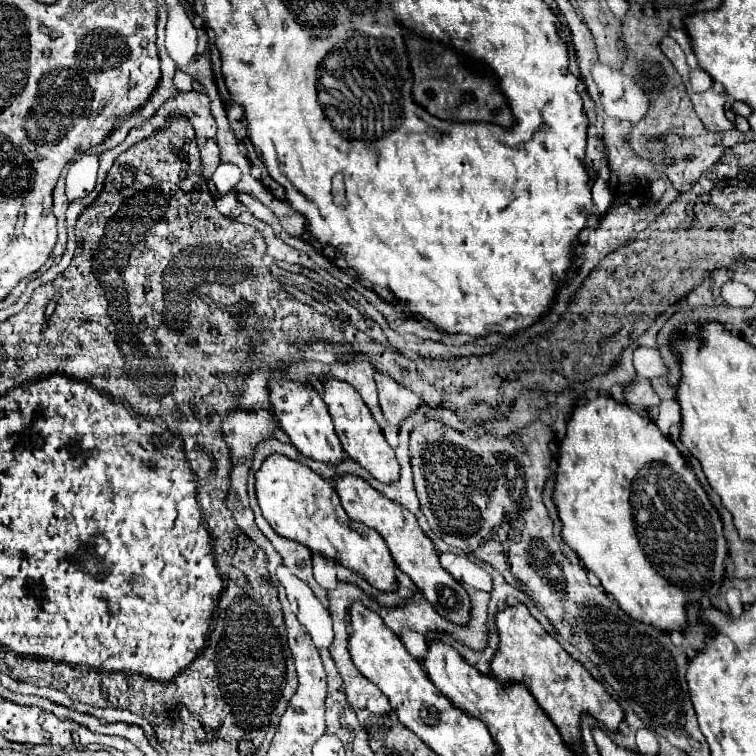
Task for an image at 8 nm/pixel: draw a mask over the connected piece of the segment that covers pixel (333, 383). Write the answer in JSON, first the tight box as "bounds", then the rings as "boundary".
{"bounds":[322,375,400,483],"boundary":[[[328,375],[324,381],[322,381],[322,399],[332,415],[332,421],[334,421],[334,427],[336,427],[336,435],[338,439],[342,441],[342,447],[344,451],[354,459],[358,461],[362,467],[366,467],[378,481],[382,483],[394,483],[398,479],[398,471],[400,471],[400,465],[396,461],[396,455],[394,455],[394,449],[388,445],[388,441],[384,439],[382,431],[380,431],[380,425],[374,421],[372,413],[368,411],[366,403],[360,399],[360,395],[354,391],[352,385]]]}

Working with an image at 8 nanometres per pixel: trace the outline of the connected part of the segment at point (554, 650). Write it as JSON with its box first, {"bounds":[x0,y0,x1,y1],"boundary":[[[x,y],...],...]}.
{"bounds":[492,603,624,751],"boundary":[[[516,603],[496,613],[496,629],[498,629],[498,651],[492,657],[492,673],[502,683],[518,681],[524,683],[544,713],[552,719],[552,723],[562,733],[566,745],[576,751],[580,745],[580,713],[588,711],[606,729],[616,731],[618,723],[624,719],[622,707],[610,697],[610,693],[600,685],[574,657],[570,657],[562,645],[544,631],[544,627],[530,615],[526,605]]]}

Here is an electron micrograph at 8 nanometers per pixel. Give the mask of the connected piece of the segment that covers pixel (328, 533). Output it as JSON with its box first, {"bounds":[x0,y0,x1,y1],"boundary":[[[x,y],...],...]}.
{"bounds":[256,453,396,591],"boundary":[[[278,453],[266,457],[256,471],[256,497],[264,519],[278,535],[304,543],[310,551],[318,551],[320,555],[358,571],[380,591],[396,589],[394,559],[384,539],[364,523],[350,519],[332,485],[304,463]]]}

